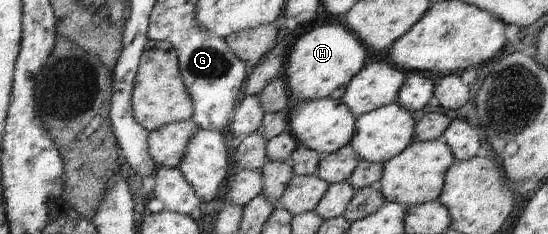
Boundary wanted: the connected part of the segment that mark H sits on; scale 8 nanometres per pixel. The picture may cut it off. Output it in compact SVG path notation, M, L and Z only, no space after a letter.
M326 24L300 36L287 51L288 66L284 78L291 100L342 99L347 85L364 68L366 48L344 24Z

